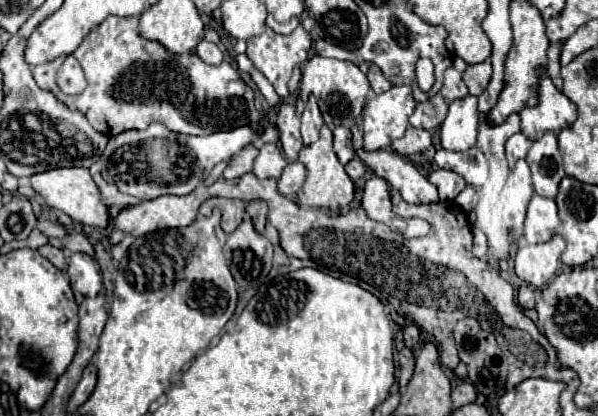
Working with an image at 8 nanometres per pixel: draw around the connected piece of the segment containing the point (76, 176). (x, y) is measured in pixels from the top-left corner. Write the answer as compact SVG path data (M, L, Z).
M54 168L54 170L42 172L42 174L34 174L30 178L30 182L32 182L32 188L46 200L46 204L50 208L66 212L72 220L76 220L80 224L88 224L88 226L96 226L96 228L108 228L110 206L104 204L100 190L98 190L96 182L92 180L88 168Z

